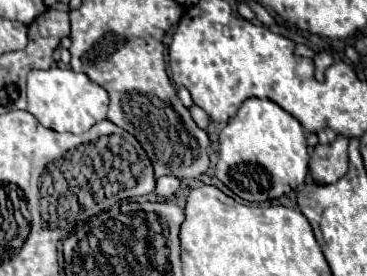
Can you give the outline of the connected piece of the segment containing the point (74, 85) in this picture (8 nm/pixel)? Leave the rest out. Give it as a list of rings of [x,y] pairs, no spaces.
[[[53,66],[49,70],[31,70],[27,76],[27,112],[31,112],[41,126],[55,132],[81,134],[107,118],[107,106],[107,92],[93,84],[85,74],[77,74],[71,68]]]

